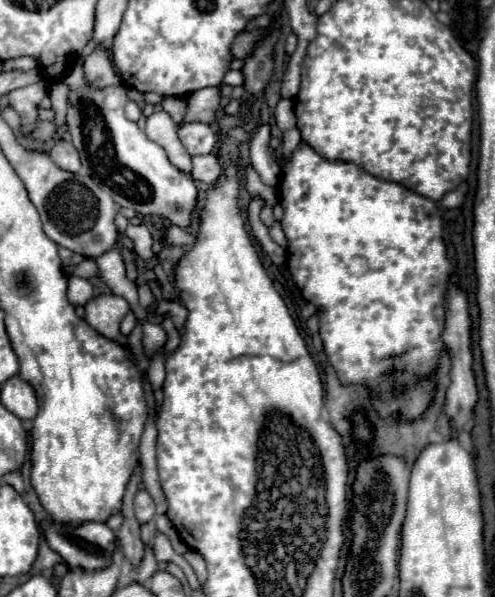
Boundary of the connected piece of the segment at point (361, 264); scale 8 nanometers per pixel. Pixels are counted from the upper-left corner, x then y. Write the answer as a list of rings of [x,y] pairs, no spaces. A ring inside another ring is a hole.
[[[305,142],[299,144],[299,148],[293,152],[293,156],[289,160],[283,162],[283,180],[279,186],[279,198],[281,204],[285,208],[285,214],[281,218],[281,226],[283,232],[289,240],[289,248],[287,248],[287,264],[289,264],[289,272],[295,280],[295,284],[299,286],[299,290],[303,292],[305,300],[313,302],[319,306],[321,310],[321,326],[319,326],[319,334],[323,340],[323,348],[329,356],[331,366],[335,368],[335,372],[339,374],[343,384],[367,384],[371,390],[371,406],[381,414],[381,416],[391,416],[391,414],[401,414],[405,420],[415,420],[419,418],[425,408],[429,406],[431,398],[433,398],[433,384],[427,382],[427,376],[431,372],[435,372],[437,368],[437,360],[439,354],[445,350],[441,344],[441,330],[443,330],[443,316],[445,316],[445,296],[447,296],[447,282],[449,276],[453,274],[455,266],[447,260],[447,252],[445,252],[445,244],[441,238],[441,230],[443,230],[443,210],[437,206],[437,202],[415,194],[411,190],[403,190],[403,186],[395,184],[395,182],[385,182],[379,180],[371,174],[367,174],[355,164],[349,162],[329,162],[325,158],[321,158],[313,148],[309,148]]]

